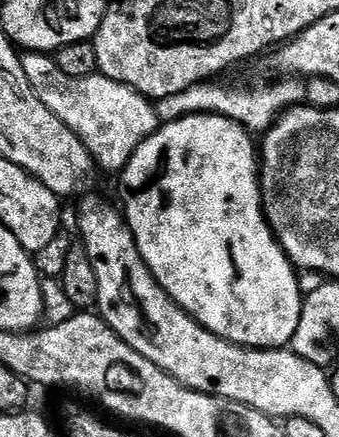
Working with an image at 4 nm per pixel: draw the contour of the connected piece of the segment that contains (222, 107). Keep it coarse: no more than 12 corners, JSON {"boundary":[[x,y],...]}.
{"boundary":[[203,81],[157,100],[162,123],[223,115],[265,133],[305,82],[237,91]]}

